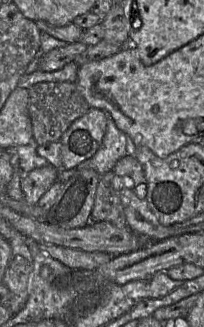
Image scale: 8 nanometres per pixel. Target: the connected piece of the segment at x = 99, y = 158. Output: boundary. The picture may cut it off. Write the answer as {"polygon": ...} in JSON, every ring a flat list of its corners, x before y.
{"polygon":[[107,111,106,117,106,131,99,149,90,159,76,167,93,169,100,176,111,171,119,159,131,152,128,136,116,126]]}

